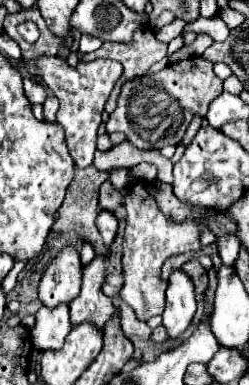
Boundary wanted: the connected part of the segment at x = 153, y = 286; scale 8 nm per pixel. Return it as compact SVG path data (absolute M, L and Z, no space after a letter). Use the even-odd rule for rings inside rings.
M134 182L124 192L126 192L124 194L124 208L128 210L128 216L126 216L124 256L122 256L124 286L122 286L120 298L136 312L138 320L146 322L148 318L164 312L166 284L160 280L162 264L166 262L166 258L170 258L174 254L198 250L200 248L200 240L198 240L200 228L196 224L192 224L190 220L174 222L174 220L166 218L158 210L156 200L150 196L144 182Z

